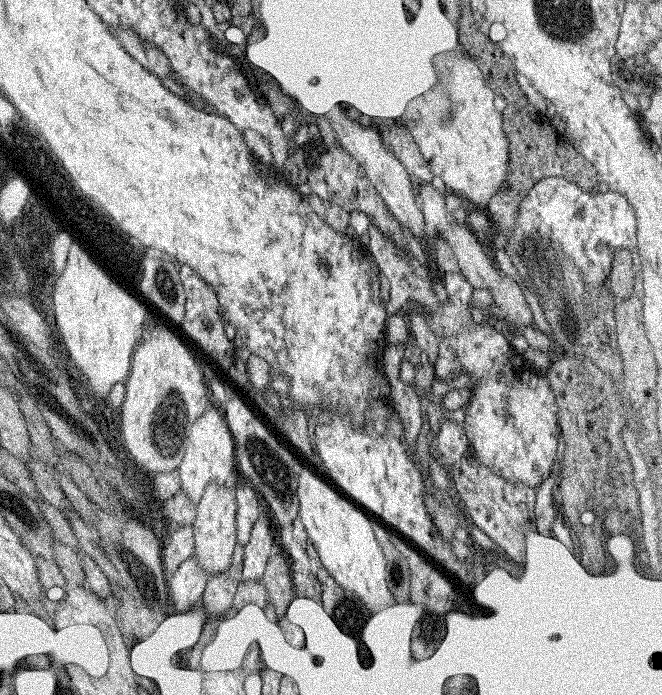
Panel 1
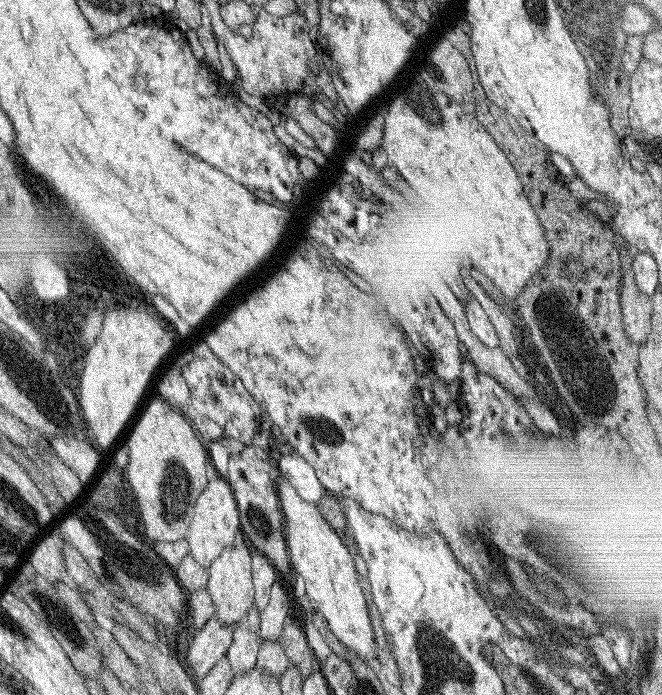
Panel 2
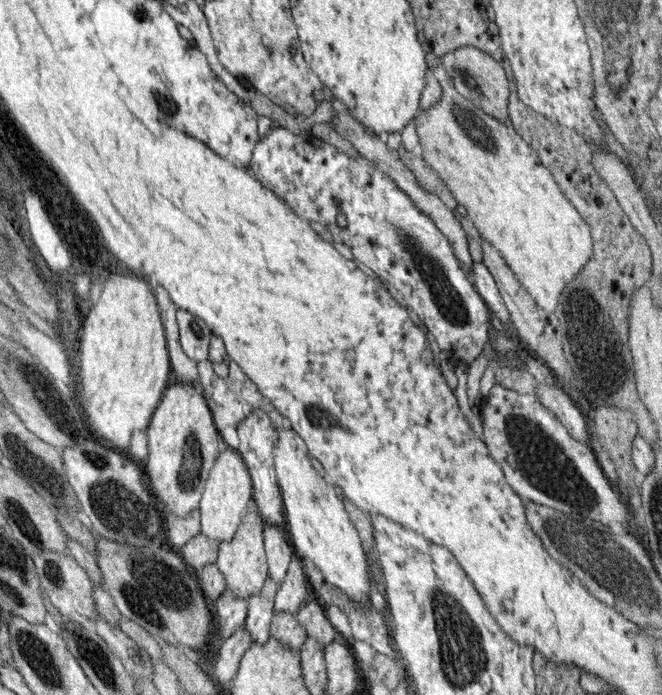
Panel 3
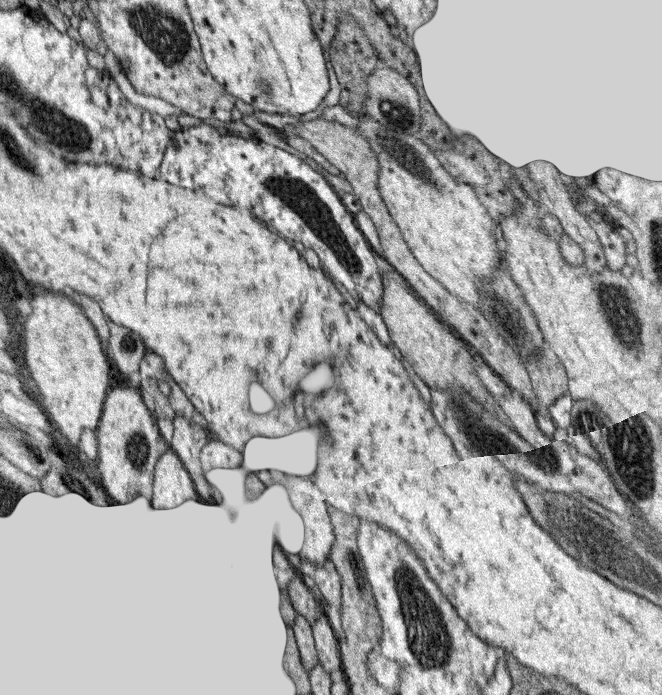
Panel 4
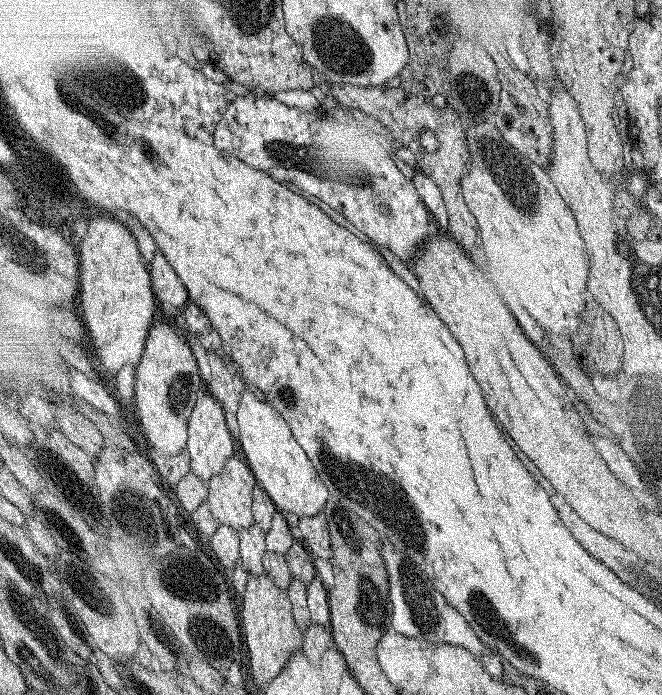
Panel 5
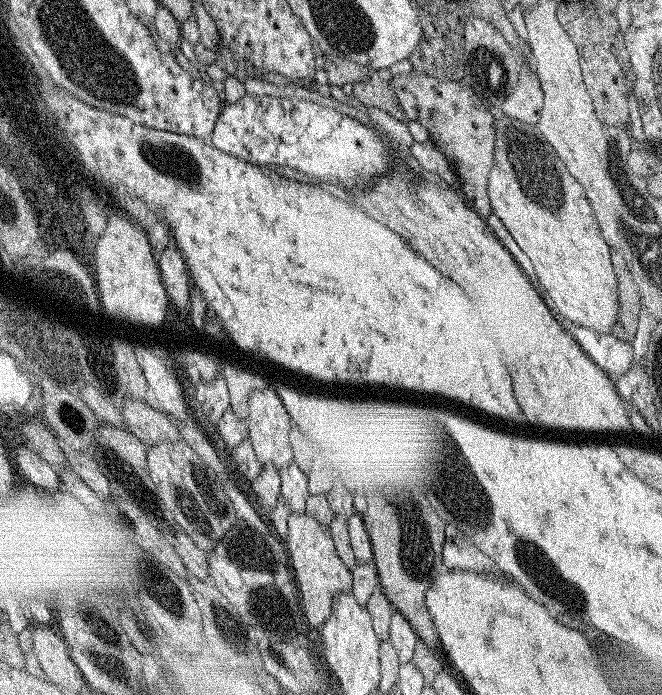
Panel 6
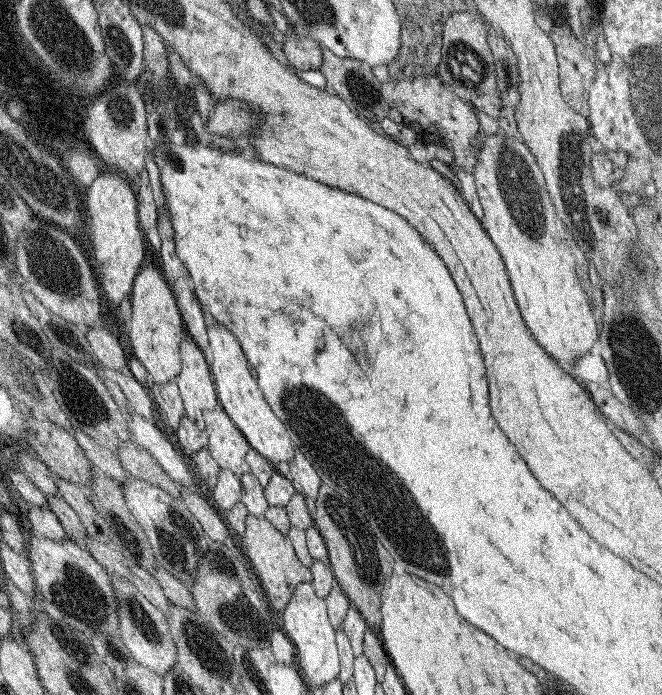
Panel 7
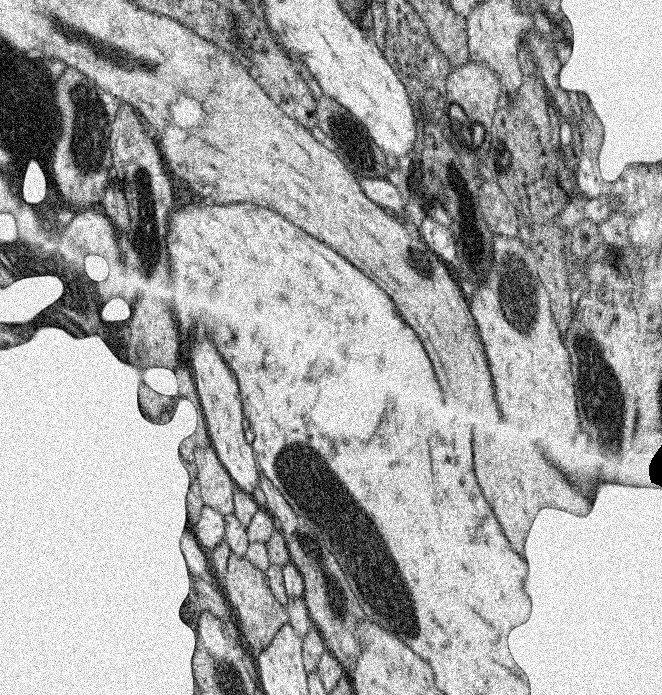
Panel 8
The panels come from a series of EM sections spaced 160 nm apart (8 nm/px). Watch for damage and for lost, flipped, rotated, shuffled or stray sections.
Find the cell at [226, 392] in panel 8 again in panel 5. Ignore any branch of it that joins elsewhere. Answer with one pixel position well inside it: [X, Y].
[281, 468]

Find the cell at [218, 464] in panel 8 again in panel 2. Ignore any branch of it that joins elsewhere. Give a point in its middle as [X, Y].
[231, 585]

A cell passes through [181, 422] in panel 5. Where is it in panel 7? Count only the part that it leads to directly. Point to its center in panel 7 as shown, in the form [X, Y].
[156, 321]

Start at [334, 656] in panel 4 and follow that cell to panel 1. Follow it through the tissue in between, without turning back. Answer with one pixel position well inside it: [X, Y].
[293, 631]

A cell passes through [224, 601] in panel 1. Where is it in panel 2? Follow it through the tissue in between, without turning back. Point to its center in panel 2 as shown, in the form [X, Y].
[242, 655]

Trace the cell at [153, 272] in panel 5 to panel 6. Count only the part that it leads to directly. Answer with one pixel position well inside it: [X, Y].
[172, 263]

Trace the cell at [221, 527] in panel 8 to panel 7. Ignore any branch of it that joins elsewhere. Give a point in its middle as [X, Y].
[228, 491]

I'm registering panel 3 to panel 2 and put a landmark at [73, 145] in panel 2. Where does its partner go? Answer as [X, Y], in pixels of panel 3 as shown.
[59, 108]

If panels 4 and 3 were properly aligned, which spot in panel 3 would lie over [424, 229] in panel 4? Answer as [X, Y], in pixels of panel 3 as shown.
[541, 259]

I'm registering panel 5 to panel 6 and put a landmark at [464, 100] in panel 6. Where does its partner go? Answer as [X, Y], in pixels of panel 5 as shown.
[461, 128]

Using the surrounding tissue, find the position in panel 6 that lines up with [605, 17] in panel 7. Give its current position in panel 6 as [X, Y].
[633, 19]

